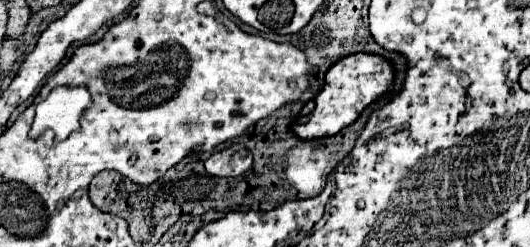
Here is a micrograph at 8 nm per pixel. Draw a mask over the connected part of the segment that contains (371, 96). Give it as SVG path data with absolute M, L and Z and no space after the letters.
M349 54L349 56L341 58L339 62L335 62L327 70L323 90L313 100L309 100L305 104L301 114L291 124L291 130L303 140L333 136L339 130L353 124L369 104L379 100L391 88L393 80L395 80L395 68L383 56L377 56L377 54Z

